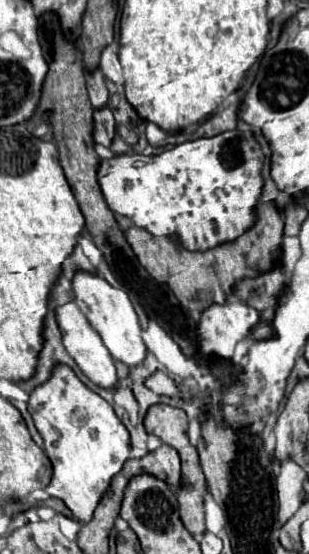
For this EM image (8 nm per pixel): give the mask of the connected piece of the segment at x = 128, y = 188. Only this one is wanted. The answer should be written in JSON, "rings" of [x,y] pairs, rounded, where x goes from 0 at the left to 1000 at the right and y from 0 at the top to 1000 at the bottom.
{"rings":[[[728,236],[715,244],[696,244],[696,247],[676,247],[676,251],[638,251],[638,255],[605,255],[605,258],[586,258],[547,273],[528,273],[515,280],[495,280],[495,283],[476,283],[476,280],[450,280],[450,276],[430,276],[430,280],[392,280],[379,287],[333,287],[327,298],[320,298],[320,334],[327,334],[327,345],[346,359],[346,370],[385,384],[385,388],[405,388],[430,399],[430,406],[482,417],[489,424],[502,428],[566,428],[586,446],[599,446],[605,453],[676,453],[676,449],[696,449],[702,442],[722,442],[728,435],[761,435],[767,428],[780,428],[786,421],[799,421],[825,403],[832,403],[832,366],[845,359],[845,348],[851,348],[851,316],[845,316],[845,305],[858,298],[858,280],[819,244],[819,236]]]}

